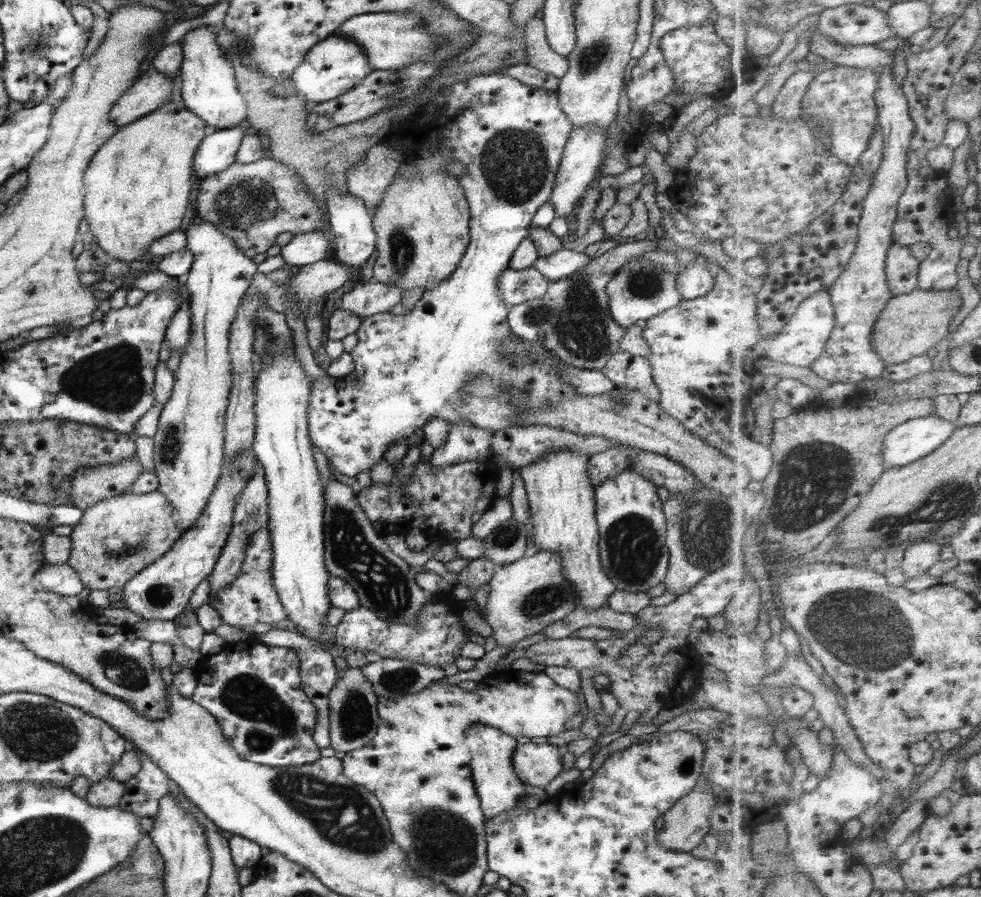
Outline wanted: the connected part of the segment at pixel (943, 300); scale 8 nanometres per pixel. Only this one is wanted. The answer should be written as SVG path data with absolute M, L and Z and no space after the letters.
M956 288L948 290L916 289L914 292L895 296L886 306L874 326L874 345L888 364L910 362L913 357L928 354L950 334L956 313L964 308L964 298Z

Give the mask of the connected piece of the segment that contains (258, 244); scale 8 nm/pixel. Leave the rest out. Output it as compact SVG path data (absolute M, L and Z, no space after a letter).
M268 156L251 164L234 162L220 174L202 180L194 208L196 211L189 214L187 221L212 222L222 234L232 238L246 256L253 257L266 252L282 232L296 235L324 229L329 244L336 248L335 235L330 226L326 226L326 217L305 190L304 182L288 166Z

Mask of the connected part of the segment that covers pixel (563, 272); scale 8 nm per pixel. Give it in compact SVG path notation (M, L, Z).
M564 247L550 256L536 258L533 267L552 282L569 278L591 264L591 259L585 252L579 253Z

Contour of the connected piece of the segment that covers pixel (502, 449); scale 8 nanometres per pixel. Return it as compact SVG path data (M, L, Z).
M548 425L534 426L512 426L506 430L498 430L494 433L494 439L490 443L490 457L498 463L510 462L515 470L524 468L532 462L538 462L542 456L546 456L548 452L558 452L558 450L568 450L568 452L576 452L582 456L594 456L600 452L606 452L610 448L616 448L618 443L610 441L604 437L594 435L578 435L559 428Z

